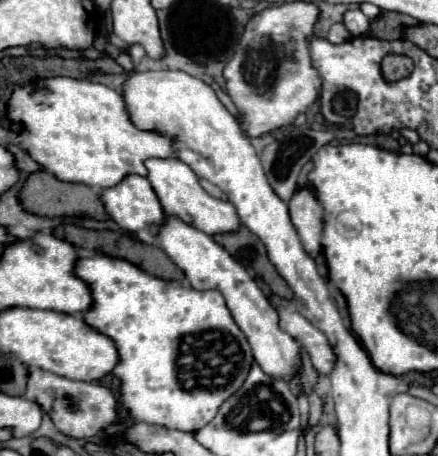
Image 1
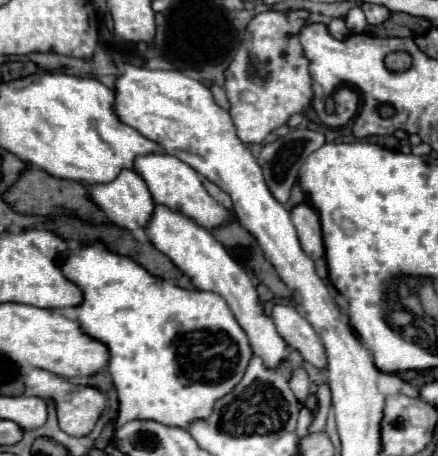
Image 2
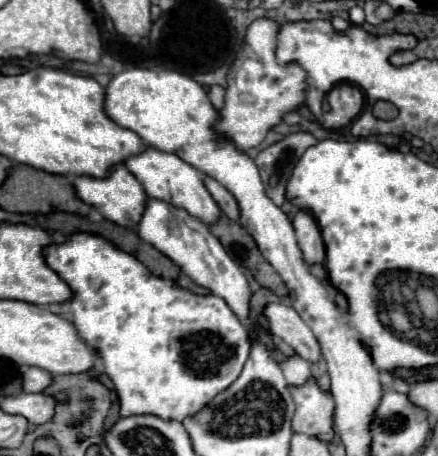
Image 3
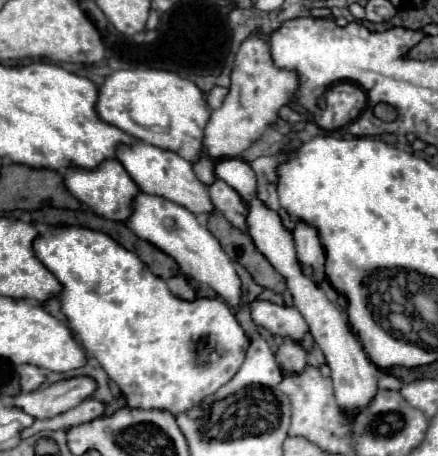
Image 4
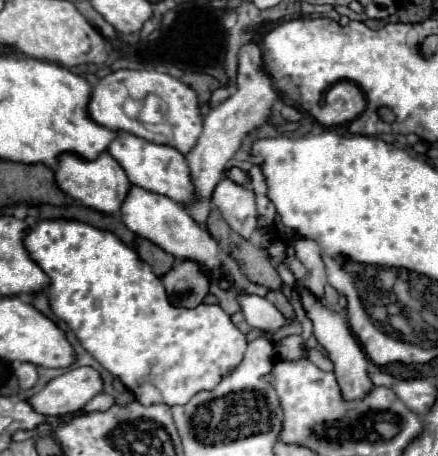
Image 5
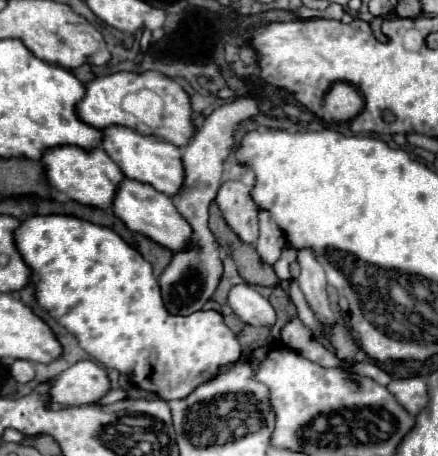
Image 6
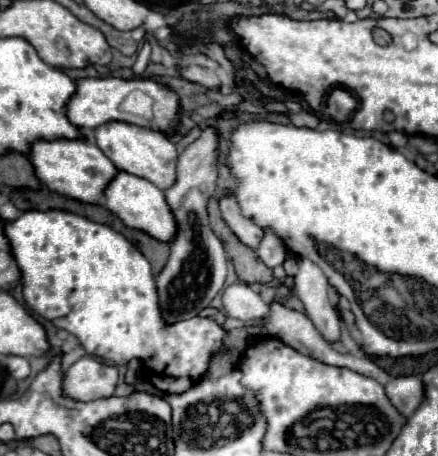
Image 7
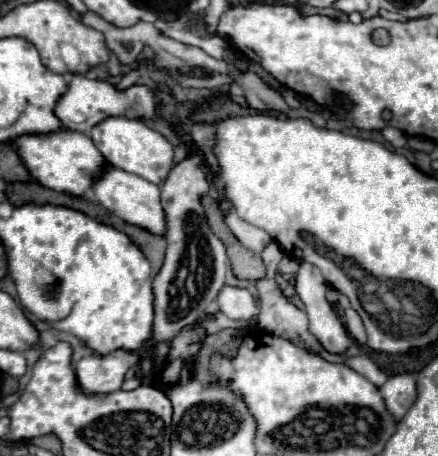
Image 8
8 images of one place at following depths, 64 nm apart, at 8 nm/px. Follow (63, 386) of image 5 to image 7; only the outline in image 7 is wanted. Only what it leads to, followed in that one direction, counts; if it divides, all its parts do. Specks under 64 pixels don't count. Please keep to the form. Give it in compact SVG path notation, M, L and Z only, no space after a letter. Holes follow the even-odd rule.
M84 356L64 374L64 392L74 400L96 400L112 396L118 382L118 366L106 366L98 358Z

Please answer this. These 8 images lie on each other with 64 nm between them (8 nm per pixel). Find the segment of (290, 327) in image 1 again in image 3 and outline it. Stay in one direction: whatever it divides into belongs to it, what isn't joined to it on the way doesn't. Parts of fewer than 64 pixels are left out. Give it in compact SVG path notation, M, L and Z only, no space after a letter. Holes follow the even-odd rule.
M266 304L262 316L268 320L270 332L290 344L302 358L310 362L318 362L322 352L312 334L312 330L304 324L300 314L292 306L284 304Z

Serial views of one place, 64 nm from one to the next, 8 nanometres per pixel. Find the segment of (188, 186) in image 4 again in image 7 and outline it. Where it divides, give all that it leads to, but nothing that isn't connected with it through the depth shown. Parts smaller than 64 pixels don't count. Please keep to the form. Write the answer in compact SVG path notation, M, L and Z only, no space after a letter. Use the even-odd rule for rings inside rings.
M112 120L94 130L94 140L96 140L96 146L112 160L112 164L116 164L118 170L146 178L160 190L166 190L174 184L178 152L176 152L176 146L162 132Z

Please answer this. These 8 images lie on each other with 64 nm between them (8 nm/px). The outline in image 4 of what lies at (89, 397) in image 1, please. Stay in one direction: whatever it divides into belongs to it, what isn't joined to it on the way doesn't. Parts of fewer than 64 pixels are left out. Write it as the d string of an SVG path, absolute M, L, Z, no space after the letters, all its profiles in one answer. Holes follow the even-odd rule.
M22 364L22 366L16 366L16 372L20 376L22 392L32 392L32 390L40 388L40 384L44 382L44 372L38 366Z

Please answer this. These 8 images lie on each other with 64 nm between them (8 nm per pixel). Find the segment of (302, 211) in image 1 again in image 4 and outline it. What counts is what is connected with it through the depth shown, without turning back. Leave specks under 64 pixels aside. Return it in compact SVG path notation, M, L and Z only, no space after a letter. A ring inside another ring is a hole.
M296 224L294 228L294 246L296 256L302 264L312 266L316 284L324 282L324 246L314 228L306 224Z

